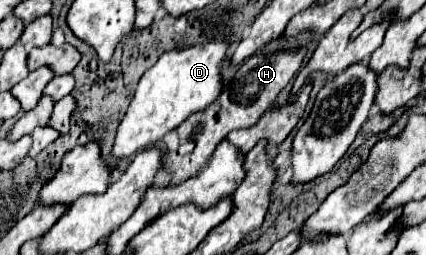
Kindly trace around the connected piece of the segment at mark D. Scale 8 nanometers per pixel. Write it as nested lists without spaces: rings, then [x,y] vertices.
[[[223,38],[219,42],[203,42],[193,44],[183,50],[165,52],[139,80],[135,96],[129,104],[129,110],[119,126],[113,156],[123,158],[131,156],[147,146],[153,146],[161,140],[169,130],[177,128],[187,116],[197,110],[205,110],[223,90],[221,62],[227,56],[229,40]]]

